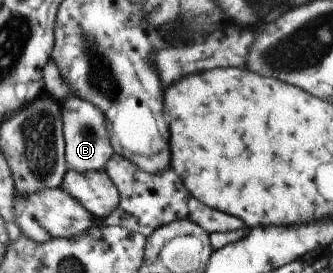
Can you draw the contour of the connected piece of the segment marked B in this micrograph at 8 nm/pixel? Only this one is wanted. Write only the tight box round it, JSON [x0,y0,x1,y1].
[61,96,113,173]

